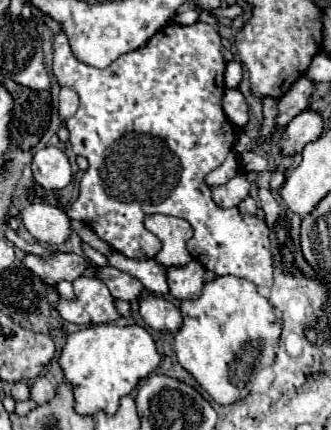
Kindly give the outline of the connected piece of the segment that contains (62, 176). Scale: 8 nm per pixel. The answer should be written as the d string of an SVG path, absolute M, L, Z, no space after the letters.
M45 146L39 152L35 152L31 170L33 170L33 182L47 192L59 192L71 182L69 160L65 152L53 146Z

